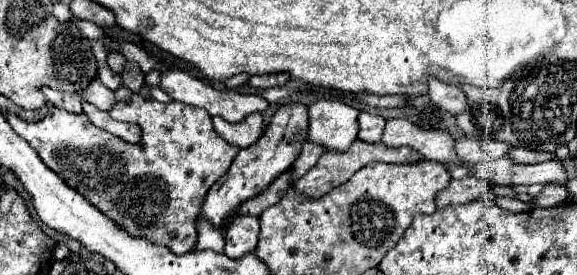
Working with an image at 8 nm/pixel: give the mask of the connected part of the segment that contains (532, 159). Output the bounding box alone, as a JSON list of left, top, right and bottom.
[509,149,555,163]

